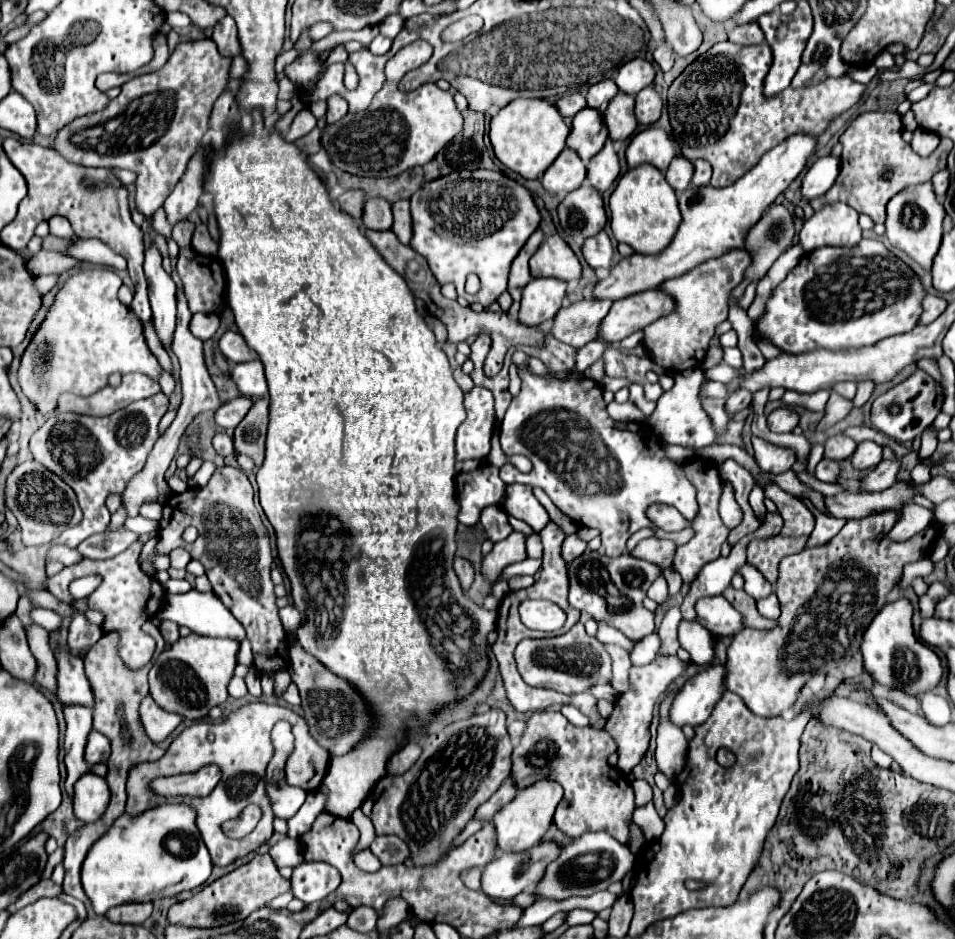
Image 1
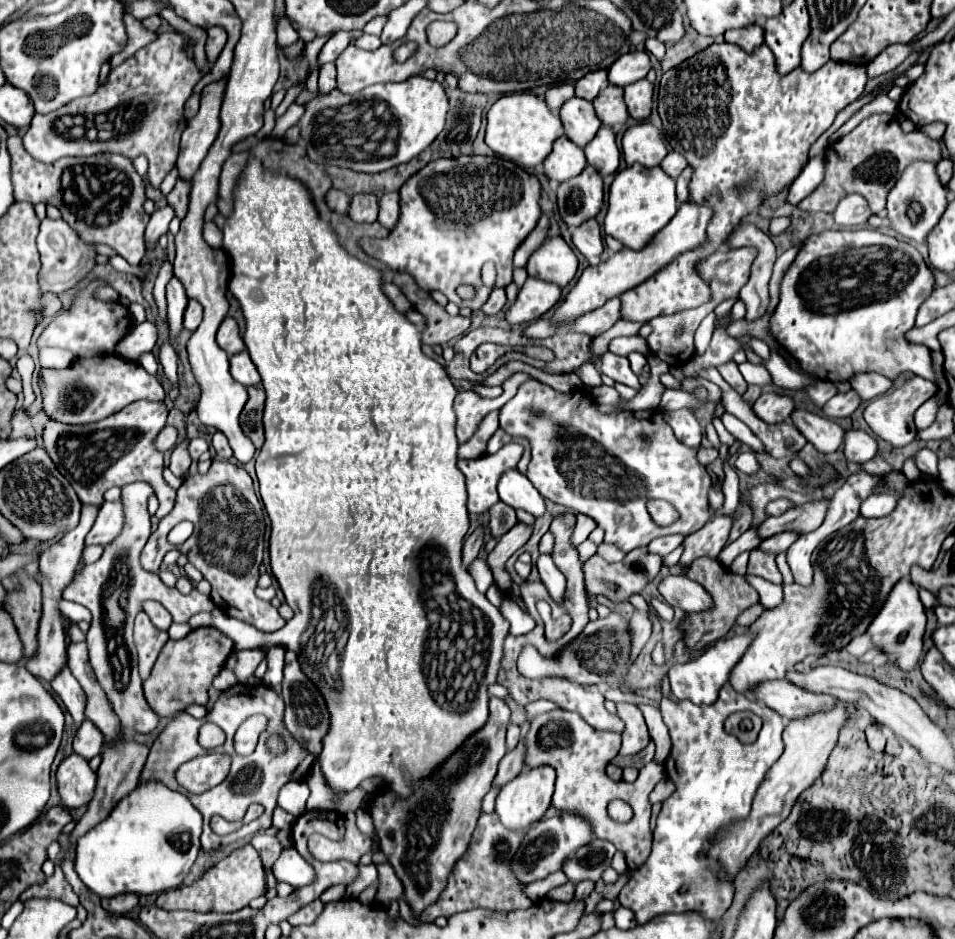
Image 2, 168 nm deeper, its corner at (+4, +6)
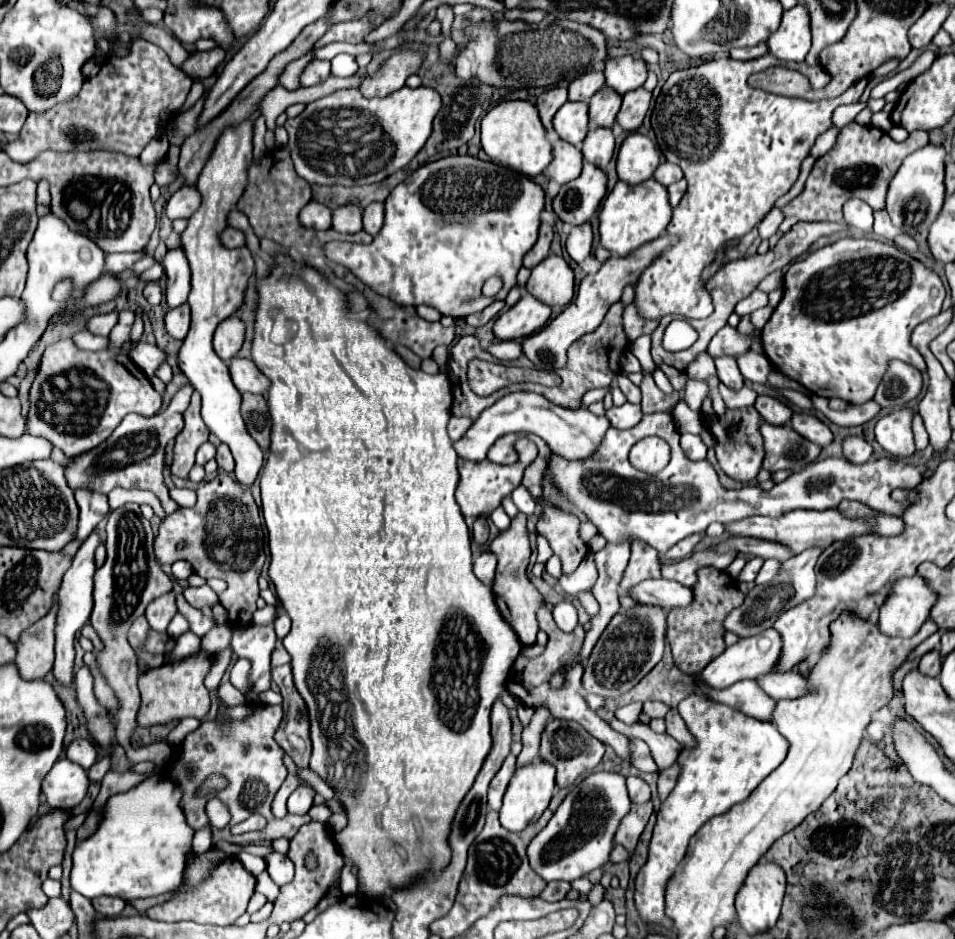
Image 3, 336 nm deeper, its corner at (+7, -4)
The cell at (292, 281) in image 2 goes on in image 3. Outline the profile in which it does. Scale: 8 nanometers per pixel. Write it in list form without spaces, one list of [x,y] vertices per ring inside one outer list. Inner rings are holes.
[[[288,252],[284,256],[276,256],[278,260],[278,268],[272,268],[272,274],[266,278],[266,280],[260,280],[258,282],[258,296],[260,296],[260,302],[258,302],[258,314],[256,314],[256,330],[254,330],[254,344],[252,344],[252,360],[256,362],[256,366],[262,370],[262,374],[268,374],[272,386],[268,390],[270,398],[268,398],[268,406],[270,406],[270,414],[272,414],[272,444],[270,444],[270,456],[262,468],[262,474],[260,474],[260,488],[262,488],[262,512],[264,512],[264,520],[266,520],[266,528],[268,528],[268,538],[270,538],[270,578],[276,586],[276,594],[280,598],[280,604],[282,608],[286,610],[286,614],[292,618],[292,630],[288,632],[288,636],[284,638],[284,646],[288,650],[288,654],[292,656],[292,674],[294,684],[296,684],[296,690],[300,692],[300,696],[304,698],[306,706],[308,706],[308,716],[310,716],[310,740],[312,740],[312,758],[310,758],[310,768],[336,792],[336,798],[340,800],[344,812],[346,812],[346,818],[348,818],[348,826],[340,832],[334,834],[334,842],[340,850],[340,854],[354,862],[354,866],[358,868],[358,888],[360,892],[364,892],[366,896],[372,896],[372,898],[386,898],[390,896],[394,890],[402,890],[402,888],[410,888],[412,882],[416,880],[422,880],[424,876],[434,876],[438,874],[440,870],[444,870],[450,862],[450,856],[452,856],[452,850],[450,850],[450,844],[448,844],[448,836],[450,836],[450,826],[452,826],[452,820],[456,816],[456,810],[458,810],[458,804],[464,800],[466,792],[472,788],[490,748],[492,748],[492,738],[490,738],[490,710],[492,710],[492,704],[494,700],[506,690],[506,680],[508,680],[508,674],[512,670],[512,664],[514,660],[518,658],[522,646],[514,634],[514,630],[510,630],[508,622],[502,618],[496,602],[494,602],[494,594],[492,594],[492,588],[486,586],[484,582],[480,582],[478,578],[474,578],[474,572],[472,572],[472,552],[470,552],[470,530],[460,514],[460,508],[454,500],[454,490],[458,486],[458,470],[456,470],[456,460],[458,460],[458,454],[454,452],[452,448],[452,440],[448,438],[446,434],[446,424],[450,420],[450,402],[452,402],[452,394],[450,394],[450,382],[444,374],[426,374],[422,370],[412,370],[408,368],[408,364],[392,350],[392,348],[386,348],[386,342],[380,338],[380,334],[366,326],[366,322],[362,320],[346,320],[346,312],[348,312],[348,306],[346,306],[346,296],[340,288],[332,286],[326,282],[326,278],[314,270],[314,268],[308,268],[308,266],[300,266],[296,264]]]

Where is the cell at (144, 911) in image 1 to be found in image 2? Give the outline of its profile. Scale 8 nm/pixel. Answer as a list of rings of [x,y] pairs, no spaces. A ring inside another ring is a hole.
[[[121,894],[121,896],[113,896],[109,900],[101,900],[103,908],[111,914],[129,914],[137,904],[139,904],[139,896],[137,894]]]

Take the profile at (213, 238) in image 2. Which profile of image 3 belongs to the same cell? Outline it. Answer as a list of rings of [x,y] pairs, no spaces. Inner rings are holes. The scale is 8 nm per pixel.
[[[228,228],[224,234],[222,234],[222,244],[226,248],[240,248],[246,244],[246,238],[244,238],[244,232],[242,230],[236,230],[236,228]]]

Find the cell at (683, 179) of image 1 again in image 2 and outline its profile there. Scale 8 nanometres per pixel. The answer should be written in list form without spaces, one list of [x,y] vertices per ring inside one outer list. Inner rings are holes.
[[[669,152],[659,166],[661,166],[671,178],[677,178],[677,176],[687,168],[687,160],[685,160],[681,154],[677,154],[677,152]]]

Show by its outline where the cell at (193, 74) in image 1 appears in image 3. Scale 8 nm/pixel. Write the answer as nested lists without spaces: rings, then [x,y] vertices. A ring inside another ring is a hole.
[[[136,38],[132,40],[132,50],[128,52],[128,56],[124,58],[108,56],[100,66],[100,72],[94,78],[88,78],[82,84],[82,90],[72,100],[56,104],[46,112],[30,112],[24,122],[24,128],[20,130],[18,140],[6,144],[4,150],[16,162],[28,162],[30,158],[36,158],[42,150],[100,150],[102,148],[102,150],[122,150],[122,154],[128,156],[140,156],[144,146],[156,136],[160,128],[166,126],[168,120],[172,120],[176,110],[184,104],[190,86],[192,80],[168,60],[162,48],[142,38]]]

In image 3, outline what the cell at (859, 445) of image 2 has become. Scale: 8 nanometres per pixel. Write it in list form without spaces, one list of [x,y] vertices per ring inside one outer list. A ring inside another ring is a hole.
[[[846,436],[842,442],[842,450],[844,450],[844,458],[854,464],[868,462],[872,456],[872,446],[860,436]]]

